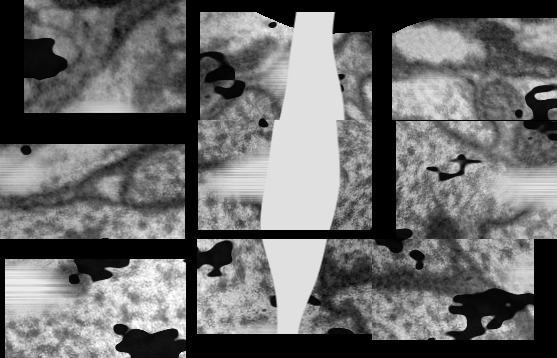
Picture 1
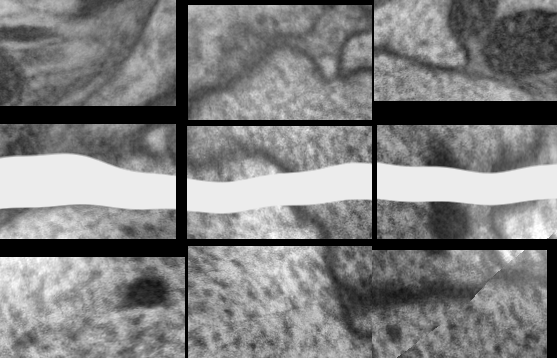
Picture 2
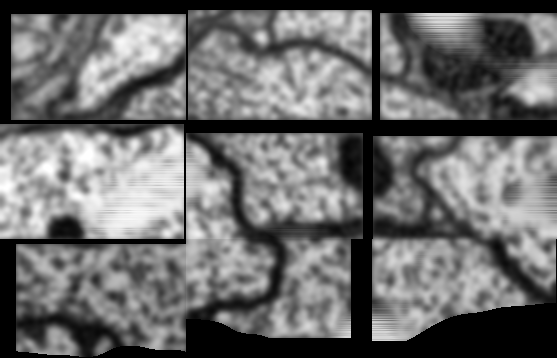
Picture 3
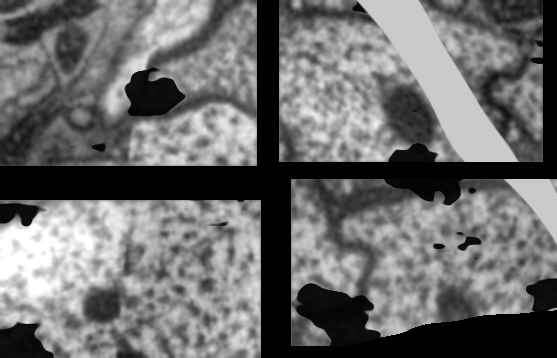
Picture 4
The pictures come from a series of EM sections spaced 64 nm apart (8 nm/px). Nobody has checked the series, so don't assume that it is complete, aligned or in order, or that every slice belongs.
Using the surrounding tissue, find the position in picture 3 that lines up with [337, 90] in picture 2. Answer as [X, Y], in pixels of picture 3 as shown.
[273, 70]

